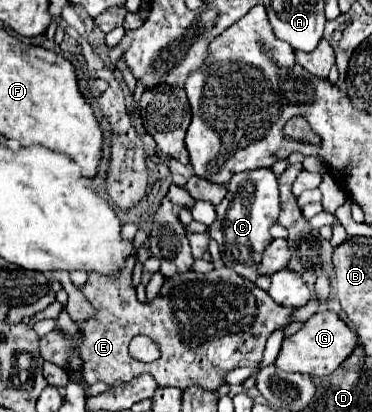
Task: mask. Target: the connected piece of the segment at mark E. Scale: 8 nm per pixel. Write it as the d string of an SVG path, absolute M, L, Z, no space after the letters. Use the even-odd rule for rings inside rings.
M129 257L117 279L101 277L97 273L89 275L81 291L87 297L87 301L95 307L97 311L95 317L85 323L79 323L83 331L81 339L71 341L59 331L51 331L45 337L41 337L41 357L45 361L65 367L69 359L69 351L73 349L73 345L77 345L83 357L83 379L89 385L97 381L115 385L117 381L123 383L123 381L131 381L141 373L151 373L161 387L187 389L197 385L203 389L217 389L223 385L221 381L223 373L239 367L241 361L245 361L251 353L253 353L253 365L249 367L257 371L269 335L277 329L287 327L293 321L295 309L279 307L267 295L267 291L259 289L255 283L243 279L241 275L235 275L235 271L227 267L213 269L211 273L205 275L195 271L175 275L165 281L161 295L159 299L155 299L155 303L151 305L149 301L139 303L132 281L135 264L136 258ZM205 285L213 285L211 287L213 305L209 303L209 293L207 293L209 287ZM135 335L151 337L161 349L161 359L157 359L155 363L139 363L131 359L127 353L127 345Z

